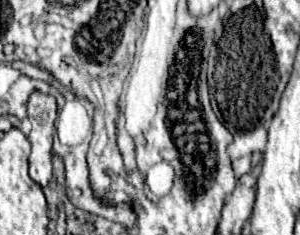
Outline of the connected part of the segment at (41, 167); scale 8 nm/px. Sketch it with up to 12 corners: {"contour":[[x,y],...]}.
{"contour":[[34,90],[30,176],[40,186],[52,178],[56,98]]}

